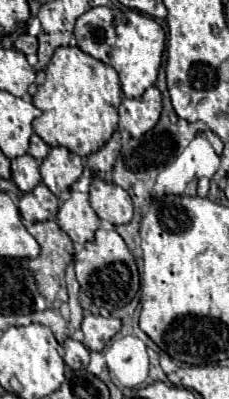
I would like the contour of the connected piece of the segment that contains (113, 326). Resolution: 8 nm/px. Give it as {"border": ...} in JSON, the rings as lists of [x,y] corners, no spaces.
{"border":[[[89,314],[83,318],[81,330],[85,334],[83,344],[93,352],[101,352],[105,348],[105,344],[121,330],[121,320]]]}

